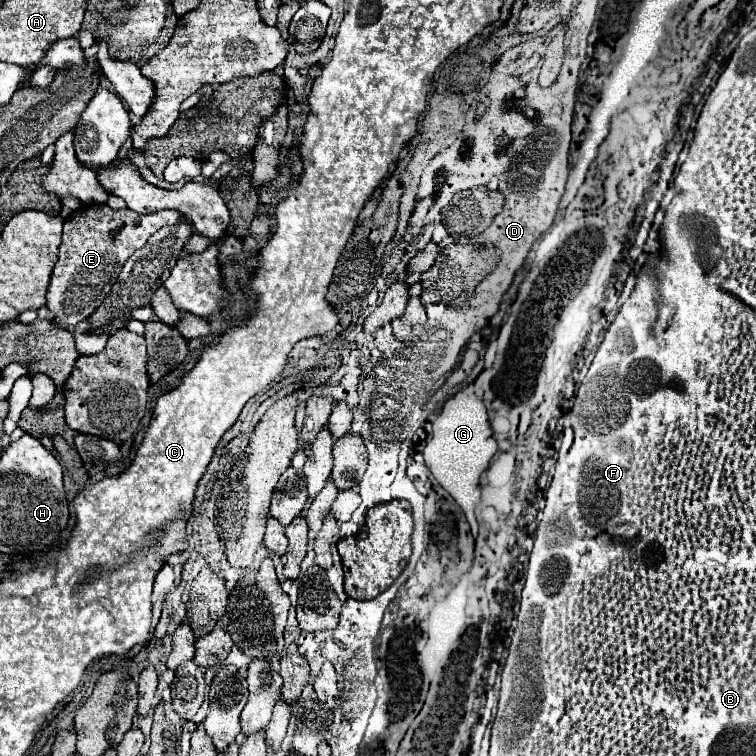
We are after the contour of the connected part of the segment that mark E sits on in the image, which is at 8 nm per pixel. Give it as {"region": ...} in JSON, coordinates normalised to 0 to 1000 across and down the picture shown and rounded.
{"region":[[[140,270],[108,272],[98,278],[85,291],[85,310],[79,323],[77,347],[71,352],[63,384],[61,384],[61,405],[71,415],[71,429],[77,434],[93,434],[114,423],[132,399],[143,392],[143,384],[156,370],[159,352],[188,328],[196,315],[212,304],[214,299],[228,299],[238,291],[241,283],[235,278],[212,278],[204,283],[180,283],[175,278],[148,278]]]}

